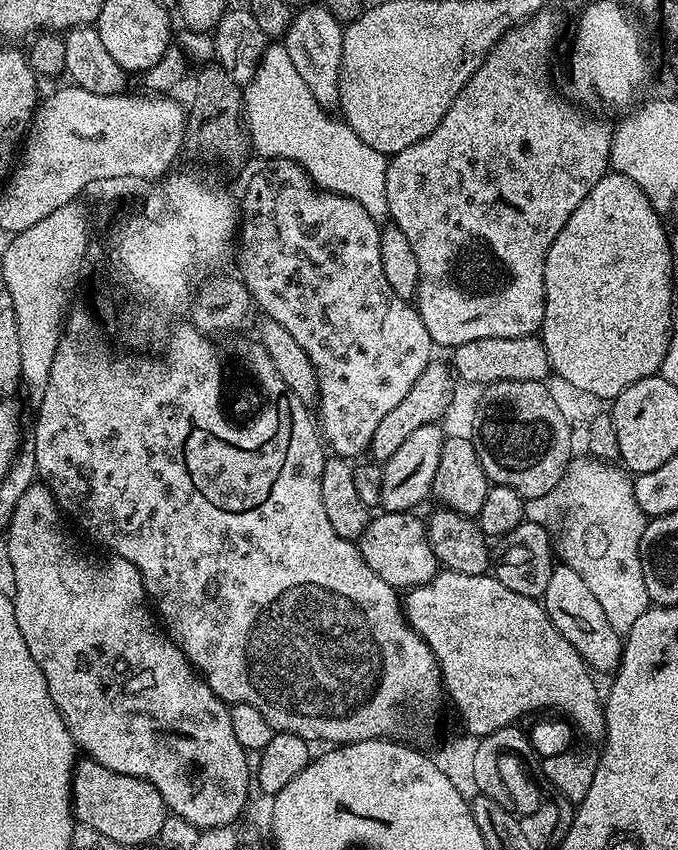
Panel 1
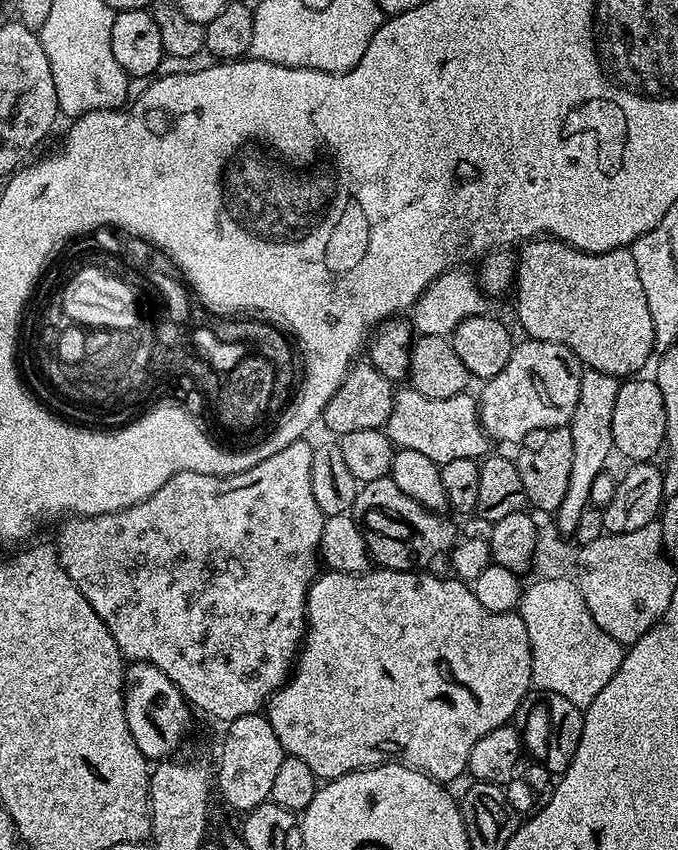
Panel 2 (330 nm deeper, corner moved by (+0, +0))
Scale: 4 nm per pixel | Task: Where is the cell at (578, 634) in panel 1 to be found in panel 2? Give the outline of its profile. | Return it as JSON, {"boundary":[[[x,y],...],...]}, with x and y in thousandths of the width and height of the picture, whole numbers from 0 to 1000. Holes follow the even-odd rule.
{"boundary":[[[872,435],[857,436],[855,440],[855,467],[850,474],[850,481],[841,495],[844,505],[844,519],[847,520],[847,544],[841,544],[841,562],[835,572],[835,584],[822,595],[817,604],[817,613],[827,628],[848,627],[853,619],[853,609],[858,609],[861,599],[869,596],[873,584],[873,573],[879,569],[879,564],[885,560],[885,554],[891,551],[891,545],[897,541],[897,535],[904,535],[903,525],[903,488],[906,487],[906,468],[912,468],[912,459],[916,448],[900,440],[875,438]]]}

